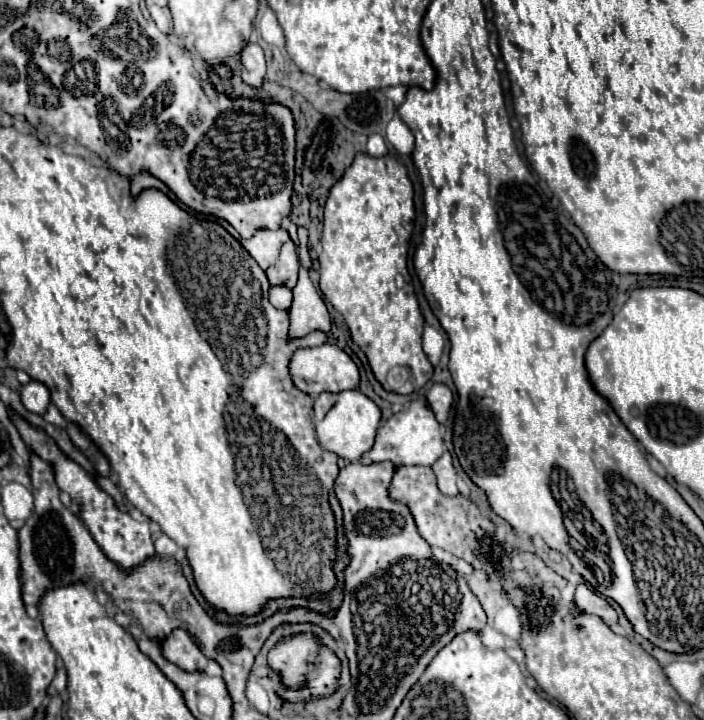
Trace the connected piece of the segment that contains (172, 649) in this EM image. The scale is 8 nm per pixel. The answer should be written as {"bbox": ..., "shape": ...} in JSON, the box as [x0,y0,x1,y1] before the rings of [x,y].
{"bbox":[162,629,208,671],"shape":[[[174,629],[164,641],[162,641],[162,651],[166,659],[176,663],[178,667],[186,671],[202,671],[206,669],[208,659],[202,655],[198,645],[186,635],[182,629]]]}

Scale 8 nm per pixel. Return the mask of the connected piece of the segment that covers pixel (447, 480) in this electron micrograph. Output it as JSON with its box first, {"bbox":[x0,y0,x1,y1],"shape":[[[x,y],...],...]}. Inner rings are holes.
{"bbox":[434,451,458,495],"shape":[[[446,451],[434,465],[434,475],[438,481],[438,487],[442,489],[444,495],[458,495],[458,487],[456,487],[456,471],[452,465],[452,455]]]}

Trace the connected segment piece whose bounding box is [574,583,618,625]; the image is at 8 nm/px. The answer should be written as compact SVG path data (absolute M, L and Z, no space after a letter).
M580 583L576 587L574 593L574 601L576 601L576 609L586 613L586 615L598 615L606 625L612 625L618 621L618 615L612 607L612 603L604 597L600 597L598 593L594 593L594 589L588 583Z

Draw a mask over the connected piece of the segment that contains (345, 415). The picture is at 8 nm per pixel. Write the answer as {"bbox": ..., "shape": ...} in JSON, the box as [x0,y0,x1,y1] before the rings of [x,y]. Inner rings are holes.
{"bbox":[314,389,380,461],"shape":[[[358,389],[342,393],[320,393],[314,401],[314,423],[326,425],[324,433],[316,433],[320,445],[326,451],[332,451],[348,461],[358,461],[374,445],[374,435],[380,425],[380,409]]]}

